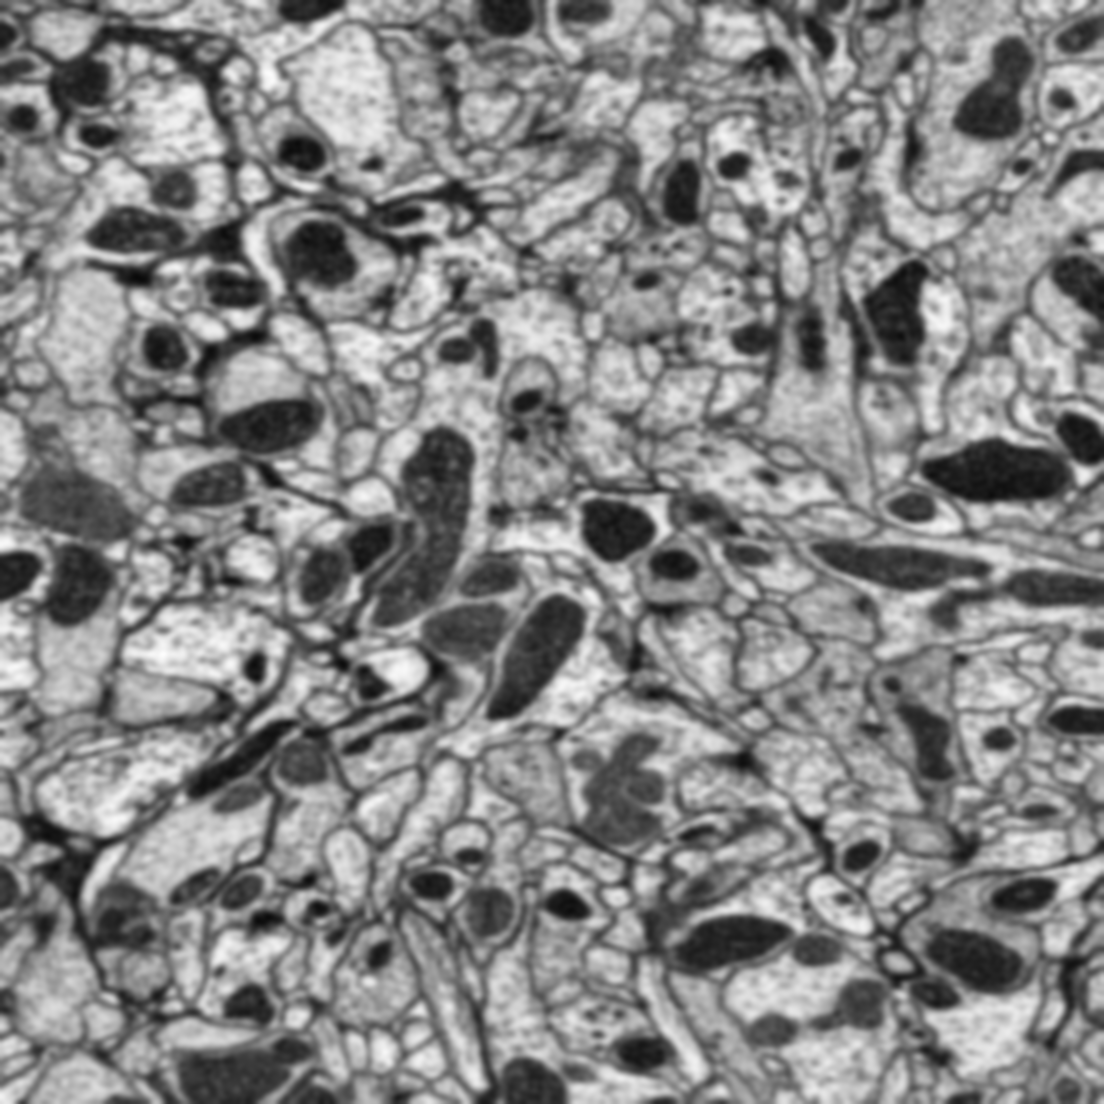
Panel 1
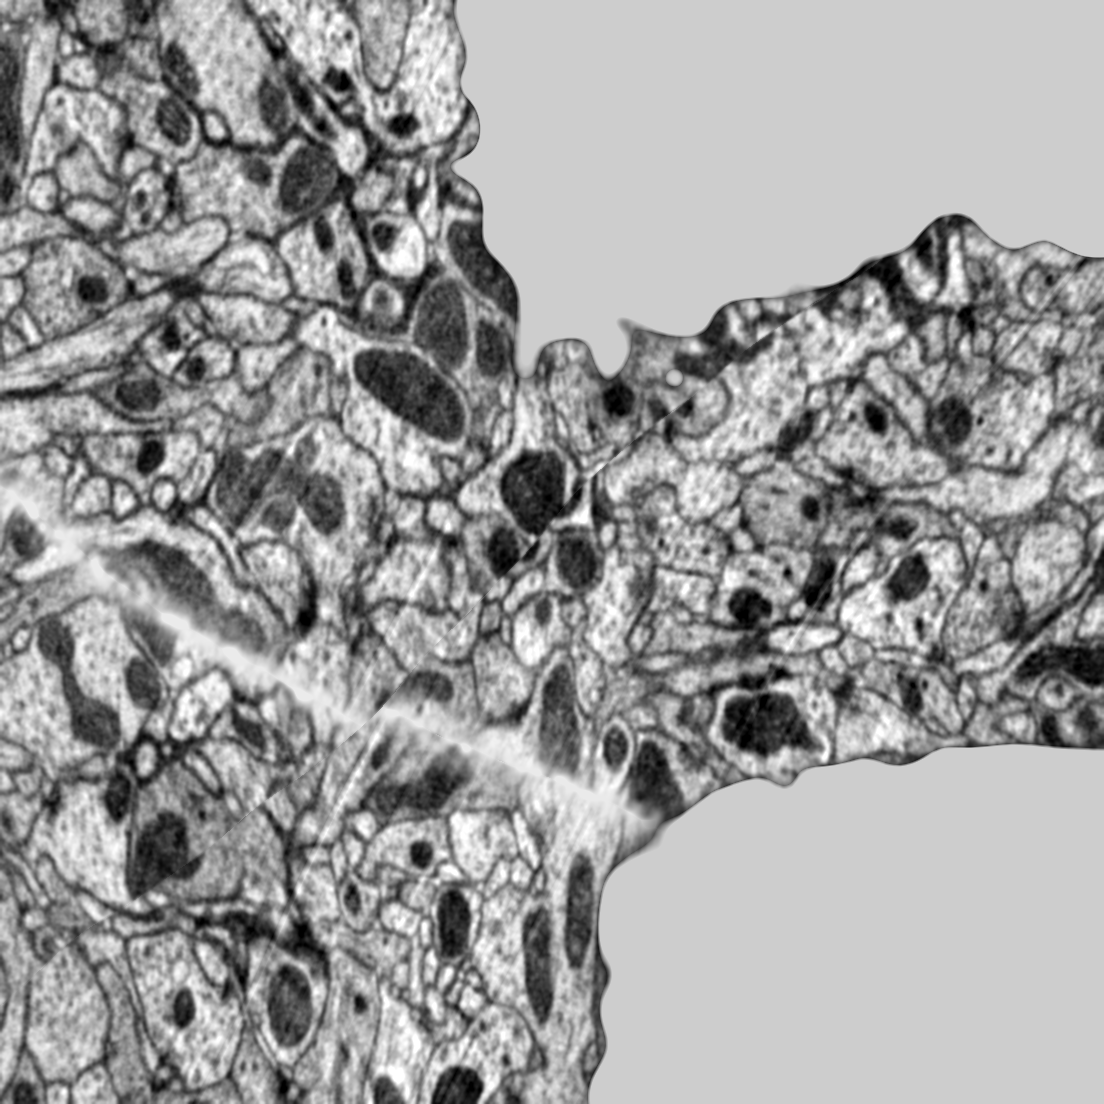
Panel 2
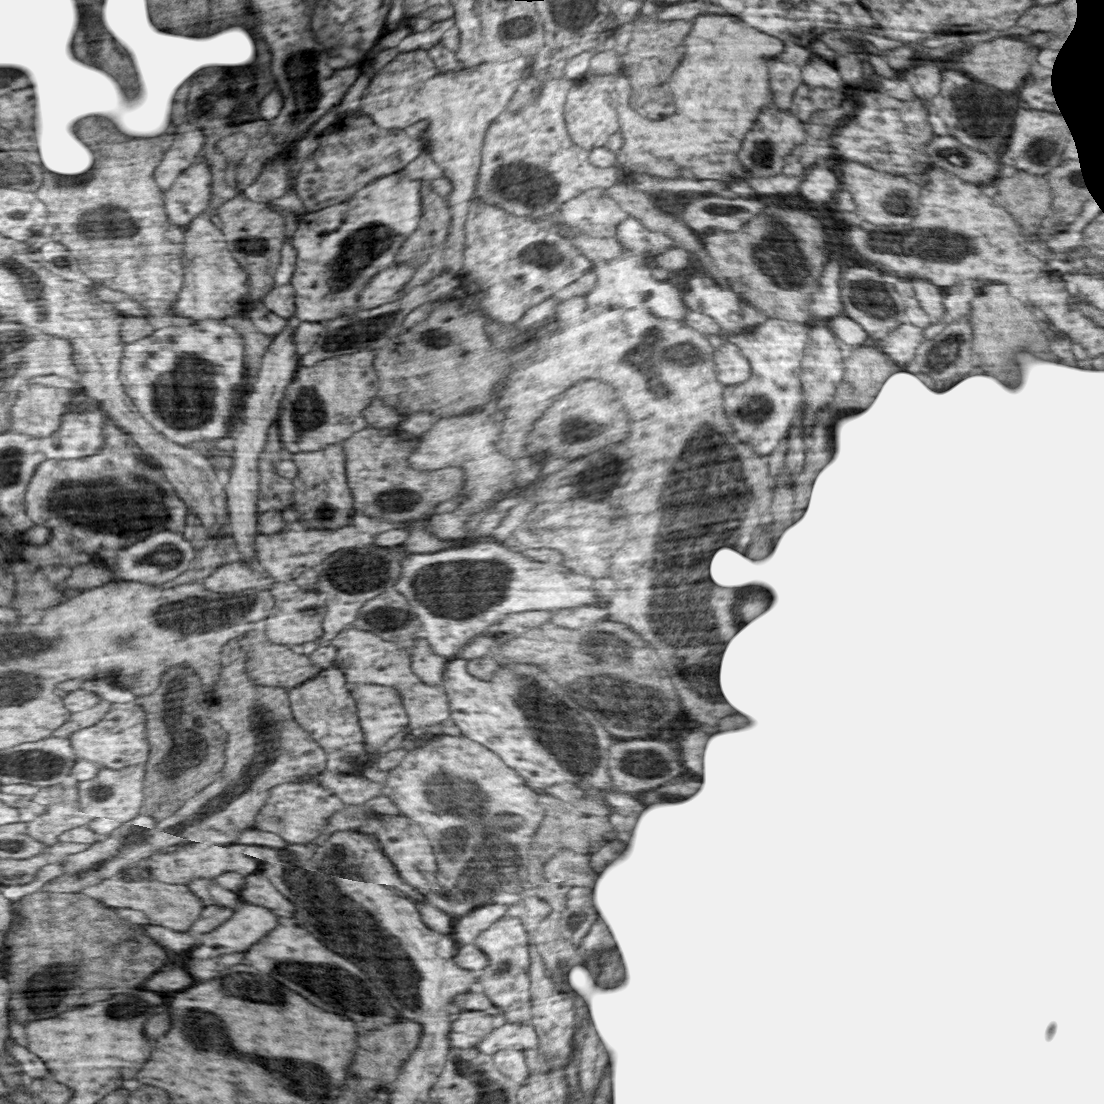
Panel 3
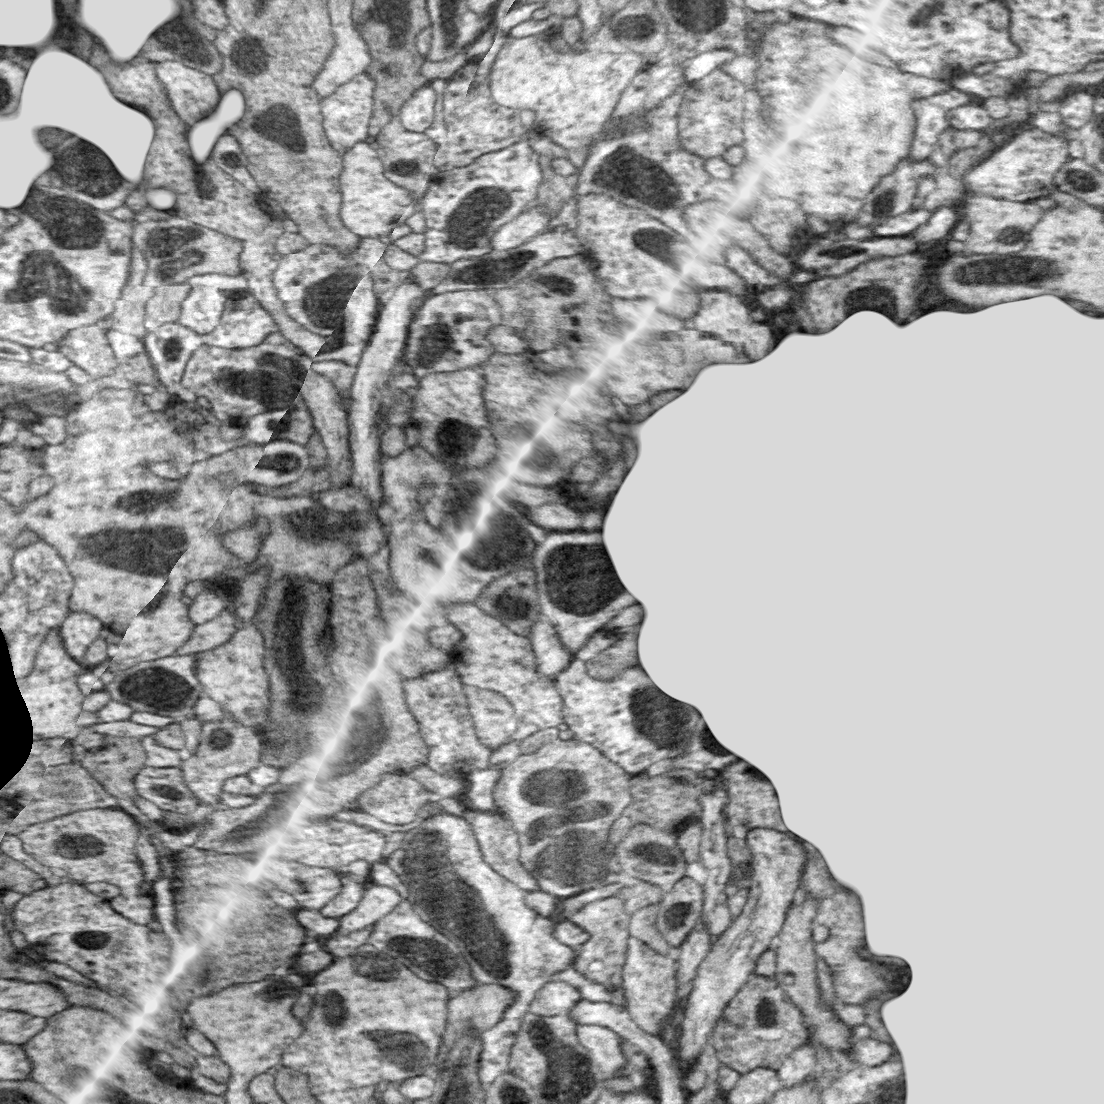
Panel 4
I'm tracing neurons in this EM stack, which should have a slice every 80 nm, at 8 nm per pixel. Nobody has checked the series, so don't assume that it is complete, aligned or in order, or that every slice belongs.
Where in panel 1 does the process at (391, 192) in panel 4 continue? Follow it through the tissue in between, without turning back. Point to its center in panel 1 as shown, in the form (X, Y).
(884, 173)

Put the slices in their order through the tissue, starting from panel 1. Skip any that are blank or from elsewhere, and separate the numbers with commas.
1, 2, 3, 4

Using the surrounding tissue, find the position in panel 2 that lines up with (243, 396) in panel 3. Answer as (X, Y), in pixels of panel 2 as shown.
(754, 665)

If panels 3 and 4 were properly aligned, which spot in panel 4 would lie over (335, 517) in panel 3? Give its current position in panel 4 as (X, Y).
(466, 440)

